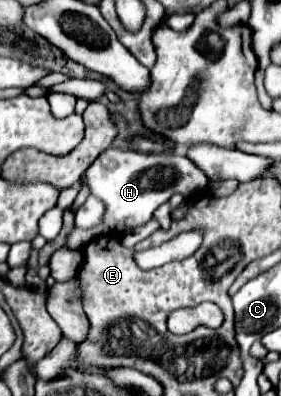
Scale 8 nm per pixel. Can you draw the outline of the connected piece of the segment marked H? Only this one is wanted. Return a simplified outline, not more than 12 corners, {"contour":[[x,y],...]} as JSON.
{"contour":[[106,149],[80,185],[106,211],[66,249],[140,227],[174,193],[208,187],[182,155]]}

